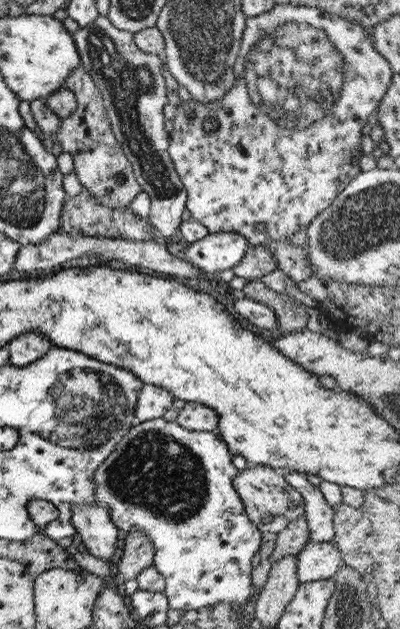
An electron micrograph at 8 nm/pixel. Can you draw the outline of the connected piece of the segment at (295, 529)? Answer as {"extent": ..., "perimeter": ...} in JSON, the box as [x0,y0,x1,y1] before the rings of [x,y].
{"extent":[271,515,309,565],"perimeter":[[[301,515],[292,520],[281,532],[276,534],[274,549],[271,553],[271,565],[279,557],[296,555],[308,541],[308,536],[309,529],[306,517]]]}

